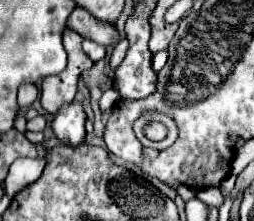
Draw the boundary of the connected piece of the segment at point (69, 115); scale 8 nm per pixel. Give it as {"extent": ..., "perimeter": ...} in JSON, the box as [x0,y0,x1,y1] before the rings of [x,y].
{"extent":[51,101,87,147],"perimeter":[[[71,101],[57,111],[51,127],[59,141],[75,147],[81,145],[85,139],[85,121],[87,115],[83,111],[83,105],[79,101]]]}

